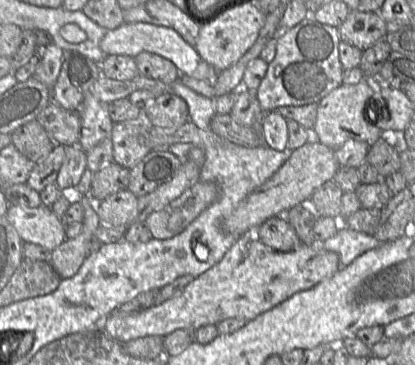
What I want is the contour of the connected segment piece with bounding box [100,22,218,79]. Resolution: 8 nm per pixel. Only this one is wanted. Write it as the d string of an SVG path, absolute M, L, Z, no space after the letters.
M145 22L123 23L108 31L100 42L100 48L105 56L127 55L137 56L141 52L150 52L170 60L180 72L196 79L217 77L218 71L198 54L193 46L187 43L174 29Z

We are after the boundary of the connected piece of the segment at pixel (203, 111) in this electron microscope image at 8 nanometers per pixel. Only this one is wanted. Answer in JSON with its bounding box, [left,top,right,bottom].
[170,79,216,131]

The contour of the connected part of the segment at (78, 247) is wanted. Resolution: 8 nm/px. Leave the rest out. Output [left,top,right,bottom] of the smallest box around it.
[50,195,101,279]

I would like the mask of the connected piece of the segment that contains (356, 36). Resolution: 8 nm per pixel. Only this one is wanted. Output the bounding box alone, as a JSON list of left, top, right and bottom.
[338,10,387,50]

